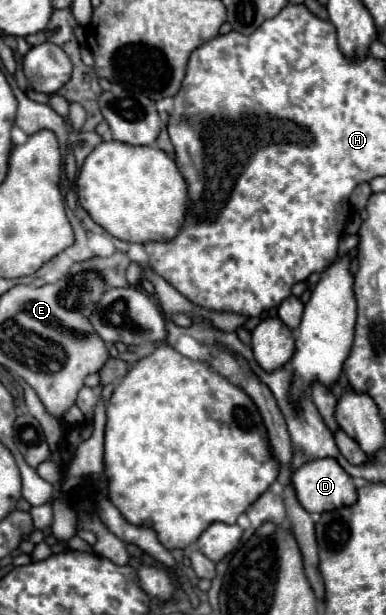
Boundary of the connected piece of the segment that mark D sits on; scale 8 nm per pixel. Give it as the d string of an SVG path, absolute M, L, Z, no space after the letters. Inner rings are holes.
M329 458L305 462L299 470L293 472L291 484L295 488L299 504L307 512L329 512L333 508L349 506L349 504L353 504L357 500L357 490L353 486L351 476L337 464L337 460L329 460Z

